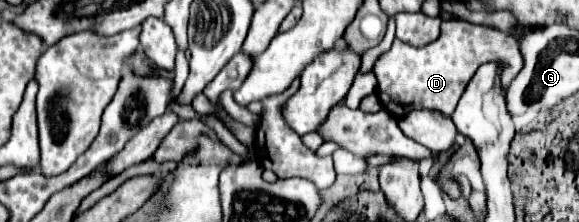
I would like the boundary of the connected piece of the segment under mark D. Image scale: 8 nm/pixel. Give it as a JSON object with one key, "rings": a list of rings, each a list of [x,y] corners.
{"rings":[[[442,20],[440,36],[422,48],[414,48],[394,38],[392,48],[380,54],[380,58],[374,64],[380,102],[396,118],[402,118],[402,114],[406,114],[408,110],[418,108],[440,110],[452,116],[468,80],[474,76],[480,64],[490,60],[504,60],[508,64],[508,70],[502,72],[502,82],[504,86],[510,86],[514,76],[522,68],[522,54],[516,38],[498,32],[496,28],[464,20]]]}

